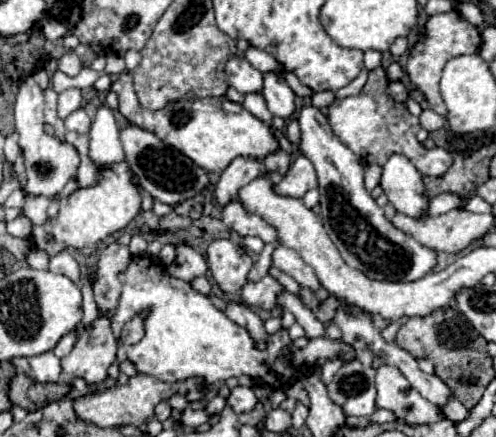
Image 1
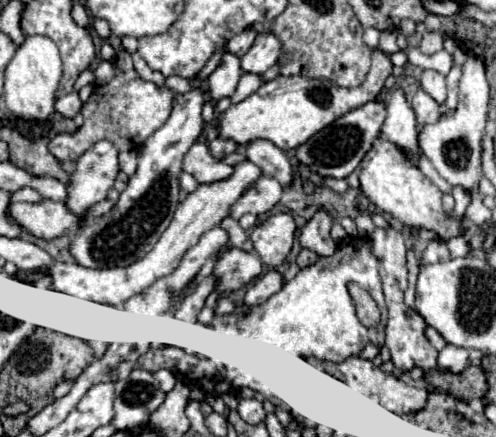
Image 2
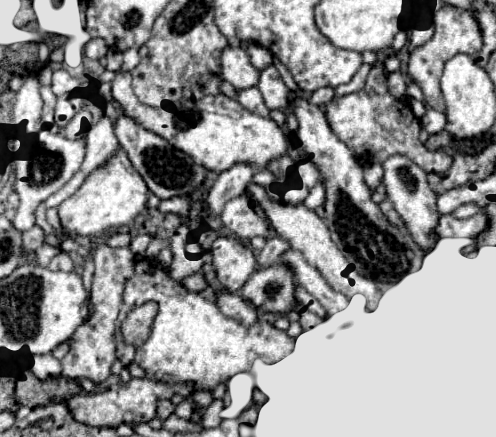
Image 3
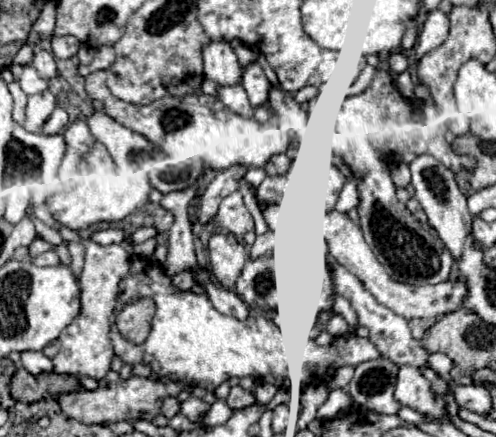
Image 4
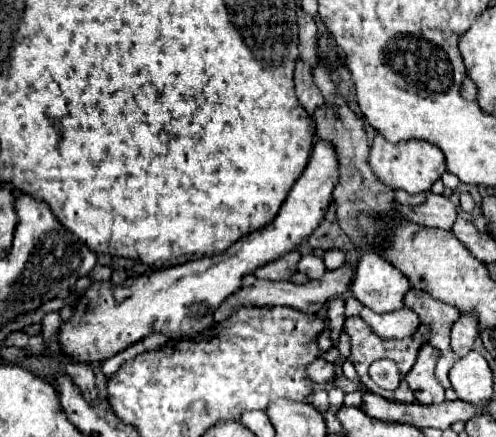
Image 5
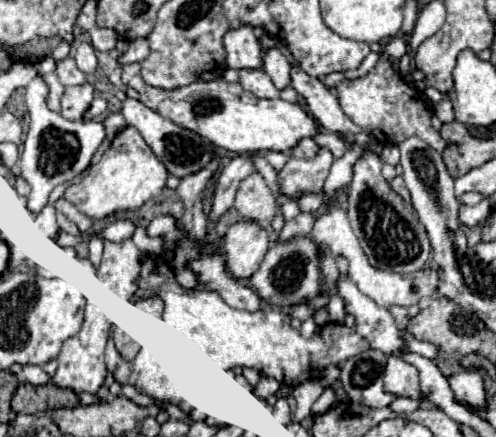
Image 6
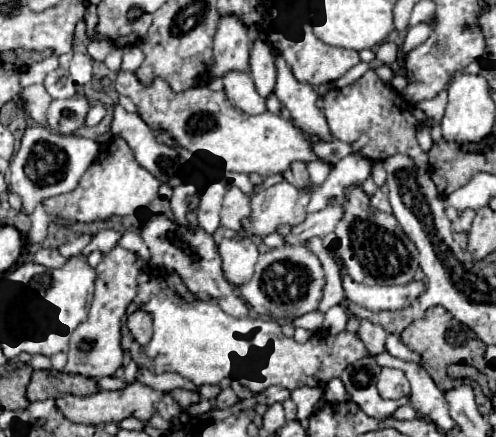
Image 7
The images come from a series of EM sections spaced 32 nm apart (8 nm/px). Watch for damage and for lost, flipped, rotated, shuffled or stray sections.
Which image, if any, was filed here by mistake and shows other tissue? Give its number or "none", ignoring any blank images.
5

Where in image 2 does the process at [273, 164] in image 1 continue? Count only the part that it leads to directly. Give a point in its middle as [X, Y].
[219, 149]

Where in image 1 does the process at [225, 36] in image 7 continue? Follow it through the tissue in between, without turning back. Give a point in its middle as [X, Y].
[241, 75]

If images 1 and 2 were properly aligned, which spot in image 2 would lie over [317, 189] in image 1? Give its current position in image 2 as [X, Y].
[183, 174]

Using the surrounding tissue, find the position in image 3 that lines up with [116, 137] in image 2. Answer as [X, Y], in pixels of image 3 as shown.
[384, 151]

